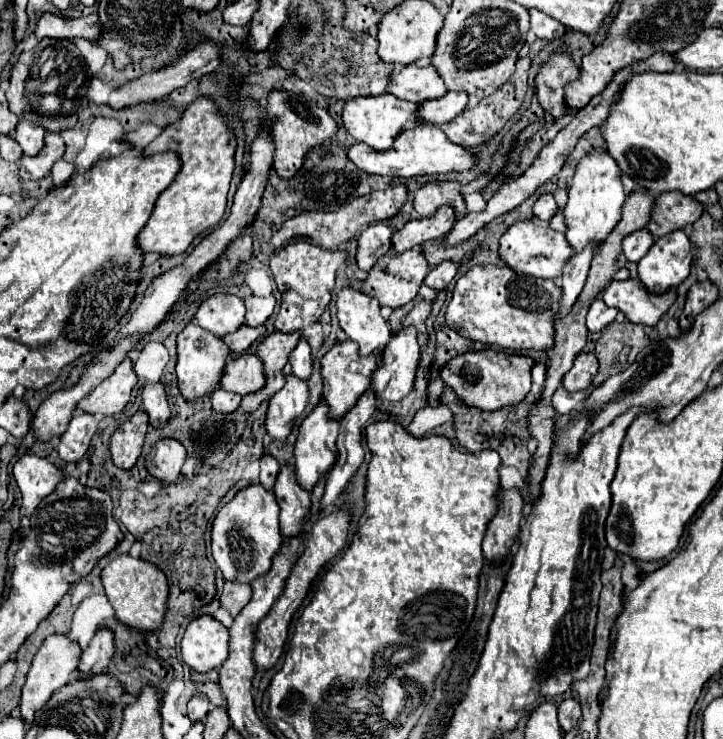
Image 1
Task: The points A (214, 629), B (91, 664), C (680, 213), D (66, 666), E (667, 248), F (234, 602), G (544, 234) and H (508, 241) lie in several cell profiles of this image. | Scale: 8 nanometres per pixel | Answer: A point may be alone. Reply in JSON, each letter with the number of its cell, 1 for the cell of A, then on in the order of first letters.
{"A":1,"B":2,"C":3,"D":4,"E":5,"F":6,"G":7,"H":7}

